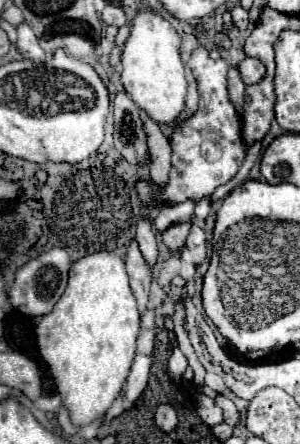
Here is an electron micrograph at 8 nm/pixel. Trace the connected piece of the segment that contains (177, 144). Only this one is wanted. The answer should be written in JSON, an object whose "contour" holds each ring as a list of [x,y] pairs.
{"contour":[[[199,45],[191,53],[187,67],[191,69],[199,87],[199,95],[201,95],[199,111],[191,119],[183,121],[171,137],[173,167],[169,173],[169,185],[157,187],[153,191],[149,183],[141,181],[143,203],[155,197],[163,197],[171,205],[177,205],[183,203],[185,199],[199,201],[201,197],[209,197],[219,185],[229,183],[245,161],[245,149],[241,139],[241,117],[227,93],[227,67],[229,67],[227,61],[211,59],[209,51],[203,45]]]}

